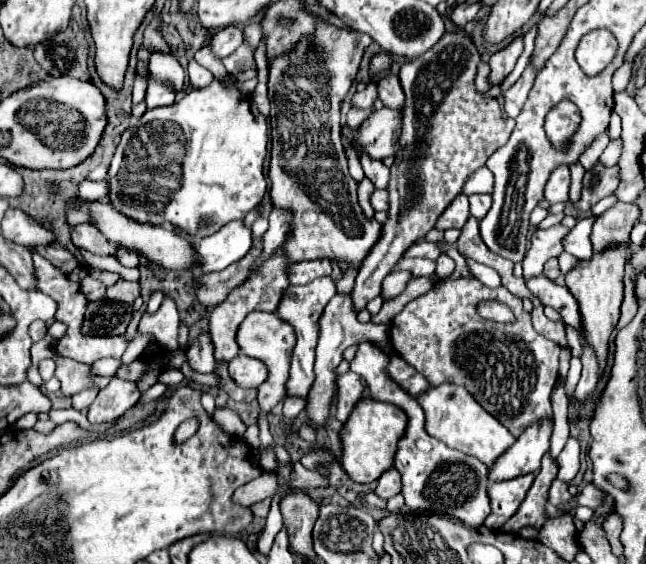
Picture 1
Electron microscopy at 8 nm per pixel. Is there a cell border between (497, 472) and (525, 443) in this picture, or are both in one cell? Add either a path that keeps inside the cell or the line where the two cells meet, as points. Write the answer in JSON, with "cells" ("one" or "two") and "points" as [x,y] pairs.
{"cells":"one","points":[[512,458]]}

